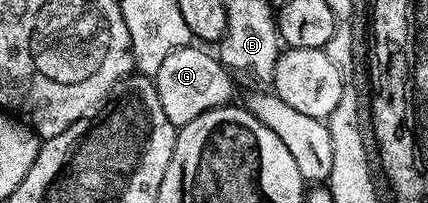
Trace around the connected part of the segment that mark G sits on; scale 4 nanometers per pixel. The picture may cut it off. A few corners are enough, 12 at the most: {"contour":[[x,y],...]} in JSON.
{"contour":[[201,48],[176,49],[155,83],[183,125],[234,99],[231,72]]}

